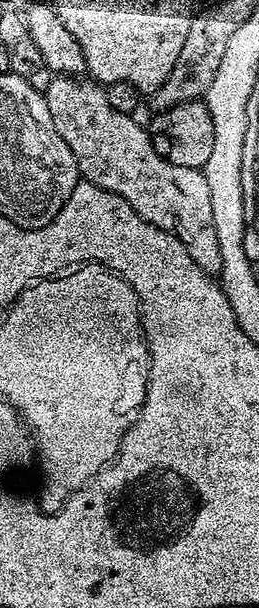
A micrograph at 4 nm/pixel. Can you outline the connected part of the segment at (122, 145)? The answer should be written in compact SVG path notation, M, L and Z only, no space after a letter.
M54 76L51 84L43 91L47 108L51 108L51 120L55 124L55 132L59 132L67 148L71 148L71 156L75 156L78 175L84 181L125 200L144 222L157 226L164 234L174 234L187 248L191 260L199 264L199 268L203 268L206 272L220 271L219 240L215 236L211 194L204 173L201 170L171 164L163 156L159 156L159 152L155 152L153 141L149 139L148 129L144 125L140 126L134 115L115 112L115 108L107 104L104 85L93 80L84 82L85 80L81 76Z

